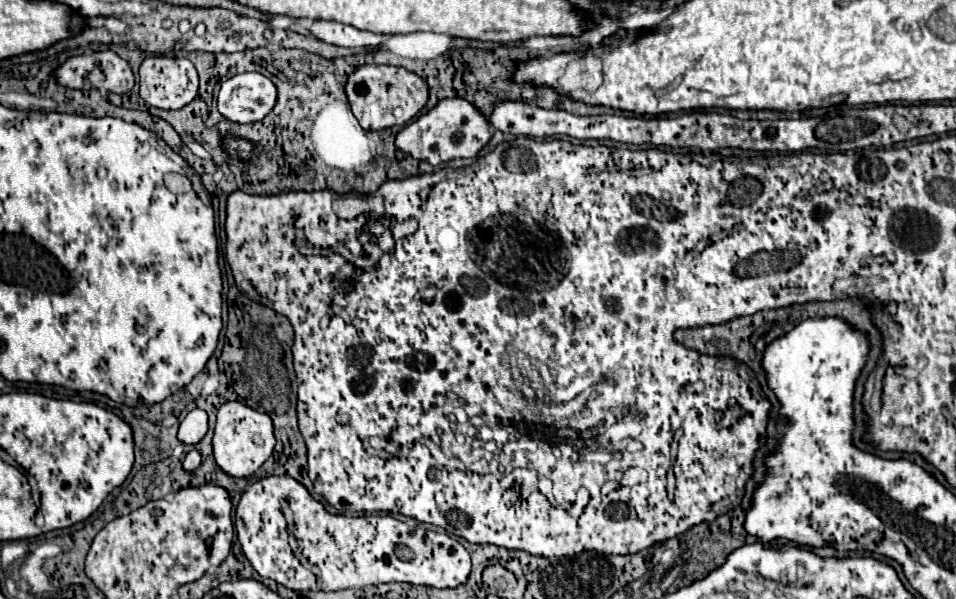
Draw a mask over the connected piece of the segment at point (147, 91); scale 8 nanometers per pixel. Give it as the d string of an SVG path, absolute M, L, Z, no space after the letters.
M149 56L143 60L139 68L139 86L141 98L147 106L155 106L161 110L179 110L193 102L197 90L197 72L195 66L185 58L171 58L171 56Z

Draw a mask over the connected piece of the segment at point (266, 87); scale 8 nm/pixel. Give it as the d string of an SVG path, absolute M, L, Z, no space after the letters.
M245 72L225 82L225 118L247 124L263 120L275 106L277 88L259 72Z

